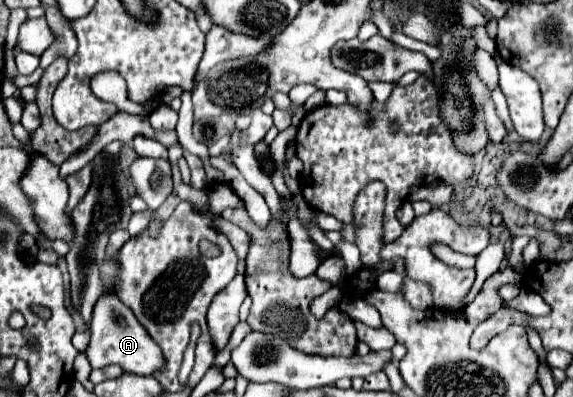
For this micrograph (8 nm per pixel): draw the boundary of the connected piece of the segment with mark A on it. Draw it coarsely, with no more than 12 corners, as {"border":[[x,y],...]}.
{"border":[[111,292],[99,296],[85,352],[151,376],[161,348]]}

